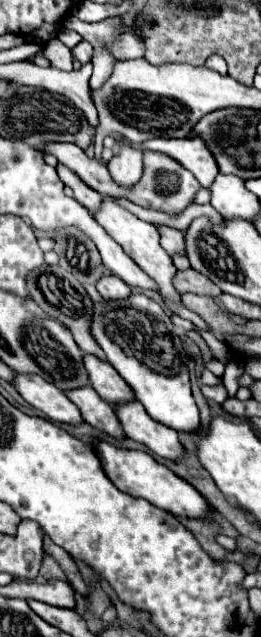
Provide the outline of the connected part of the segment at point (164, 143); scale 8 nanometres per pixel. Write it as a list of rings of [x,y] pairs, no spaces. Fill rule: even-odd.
[[[155,138],[145,142],[143,150],[153,150],[173,156],[189,172],[193,172],[193,176],[199,180],[203,188],[209,188],[209,184],[213,184],[215,176],[219,174],[217,162],[213,160],[213,152],[209,152],[207,144],[199,138],[181,138],[181,140]]]

